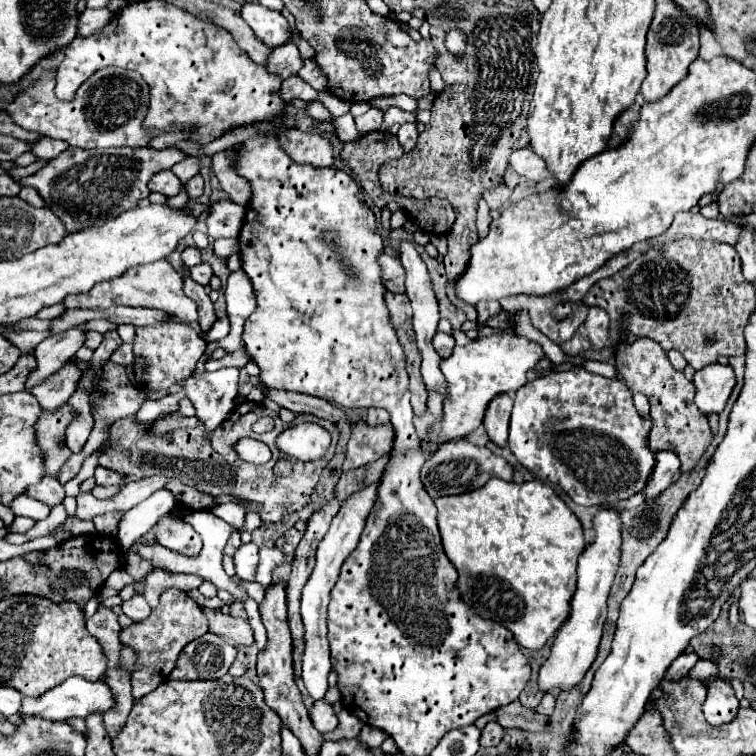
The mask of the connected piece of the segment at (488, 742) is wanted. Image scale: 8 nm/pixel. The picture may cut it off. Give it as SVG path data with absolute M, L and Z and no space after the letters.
M488 722L484 728L482 728L482 736L480 736L480 744L490 748L490 746L496 746L504 736L504 728L498 724L498 722Z

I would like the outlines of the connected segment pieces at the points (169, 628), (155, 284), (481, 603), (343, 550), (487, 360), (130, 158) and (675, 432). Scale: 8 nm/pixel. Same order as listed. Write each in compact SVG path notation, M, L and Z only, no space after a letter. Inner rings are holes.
M170 588L160 596L158 608L154 608L146 620L122 628L120 642L136 648L136 652L140 654L138 670L132 674L132 696L138 700L148 692L156 690L158 684L168 680L184 646L204 636L206 632L208 632L208 622L204 620L204 614L200 612L198 604L188 594L176 588Z
M156 260L152 264L142 264L126 270L122 276L106 282L94 284L92 290L84 294L70 294L64 298L64 308L66 310L76 310L76 308L110 308L110 306L144 306L144 308L158 308L168 312L170 316L184 320L188 324L196 322L196 304L184 294L184 282L180 274L172 268L170 262L166 260Z
M494 478L472 492L436 498L434 504L438 508L444 552L458 570L462 602L474 608L482 618L508 628L520 646L530 650L542 648L568 618L570 598L576 590L578 557L586 542L574 512L540 480L516 484Z
M376 484L372 488L364 488L356 492L356 496L350 496L346 504L340 508L340 512L334 516L328 534L324 540L318 544L316 552L316 566L302 590L302 600L300 600L300 614L304 622L304 654L302 654L302 680L308 690L308 694L314 700L322 700L328 688L328 672L330 672L330 650L328 650L328 640L326 640L326 608L330 602L330 592L338 582L342 562L348 558L348 554L356 548L358 538L362 534L362 528L366 524L368 512L372 510L372 504L376 500Z
M486 336L476 338L476 344L454 346L452 356L440 360L440 370L450 386L448 400L444 400L444 420L430 432L430 442L424 444L426 452L434 452L442 442L470 434L482 424L488 402L502 392L516 392L526 382L526 372L544 358L540 344L522 336Z
M68 148L36 174L22 178L22 186L36 188L46 200L46 206L64 220L68 232L76 232L80 228L104 224L104 220L116 218L120 212L134 208L140 198L148 196L148 180L156 172L168 170L184 158L186 154L178 148Z
M638 338L634 344L624 346L624 352L620 352L620 360L624 360L624 382L632 392L642 392L650 400L650 416L652 416L652 428L648 436L650 450L662 452L670 450L676 452L682 466L680 472L688 474L712 442L712 430L706 420L706 416L696 408L694 404L694 382L686 380L686 376L670 364L666 350L654 342L652 338Z

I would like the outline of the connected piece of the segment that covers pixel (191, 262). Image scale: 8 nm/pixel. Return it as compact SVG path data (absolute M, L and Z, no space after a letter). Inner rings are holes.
M186 248L186 250L182 250L182 254L180 254L180 258L182 258L182 262L184 262L184 266L196 266L196 264L200 264L200 250L198 248Z

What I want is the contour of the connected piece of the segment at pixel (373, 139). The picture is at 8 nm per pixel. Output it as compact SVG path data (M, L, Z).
M378 130L362 136L356 142L346 142L340 152L340 160L348 166L362 188L380 188L380 166L388 160L402 158L402 154L404 152L400 152L396 136Z

